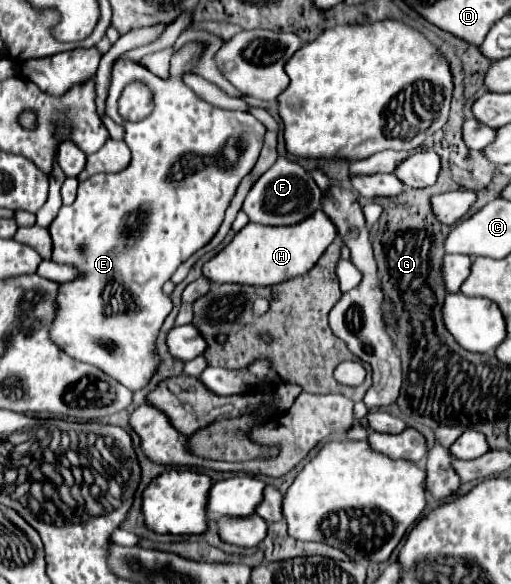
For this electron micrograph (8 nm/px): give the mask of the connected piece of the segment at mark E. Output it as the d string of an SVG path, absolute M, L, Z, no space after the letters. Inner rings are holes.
M188 42L184 44L174 56L172 56L172 64L170 64L170 76L168 78L158 78L156 74L148 72L148 68L144 68L142 64L134 62L134 60L128 60L128 58L120 58L116 64L114 64L114 70L112 70L112 84L110 84L110 94L108 94L108 100L106 100L106 114L112 116L114 122L118 124L124 124L126 128L126 136L124 136L124 142L128 144L128 148L132 150L132 162L126 170L122 172L116 172L116 174L96 174L92 178L88 178L86 182L80 182L78 186L78 196L76 200L70 204L70 206L62 206L58 216L52 220L52 224L48 226L48 232L52 236L52 244L54 244L54 250L52 250L52 260L58 262L58 264L74 264L80 272L82 272L82 278L78 280L72 280L72 282L66 282L66 284L60 284L60 292L58 292L58 298L56 298L56 320L54 320L54 326L50 330L54 342L66 350L66 354L70 354L72 358L80 360L80 362L86 362L86 364L92 364L92 366L98 366L102 368L106 374L110 374L112 378L116 378L120 384L124 384L126 388L130 388L132 392L134 390L142 390L150 380L152 376L158 372L162 360L160 356L156 354L156 338L158 338L158 332L166 320L166 316L172 312L172 300L168 294L162 292L162 284L166 280L170 280L170 276L174 274L174 270L186 260L190 258L196 250L200 250L202 246L206 246L212 236L218 232L220 224L222 224L222 218L224 218L224 212L226 212L226 206L230 204L232 196L234 196L234 190L238 188L238 182L252 170L254 162L258 160L258 154L262 150L262 142L264 142L264 134L266 134L266 126L262 122L258 122L252 114L246 114L246 112L234 112L234 110L222 110L222 108L216 108L216 106L210 106L206 100L198 98L182 80L182 76L186 72L194 72L196 68L196 62L202 54L202 44L198 42ZM132 80L138 80L138 82L144 82L150 86L152 94L154 94L154 112L140 120L140 122L124 122L118 114L118 98L120 98L120 92L124 90L126 84L130 84Z

